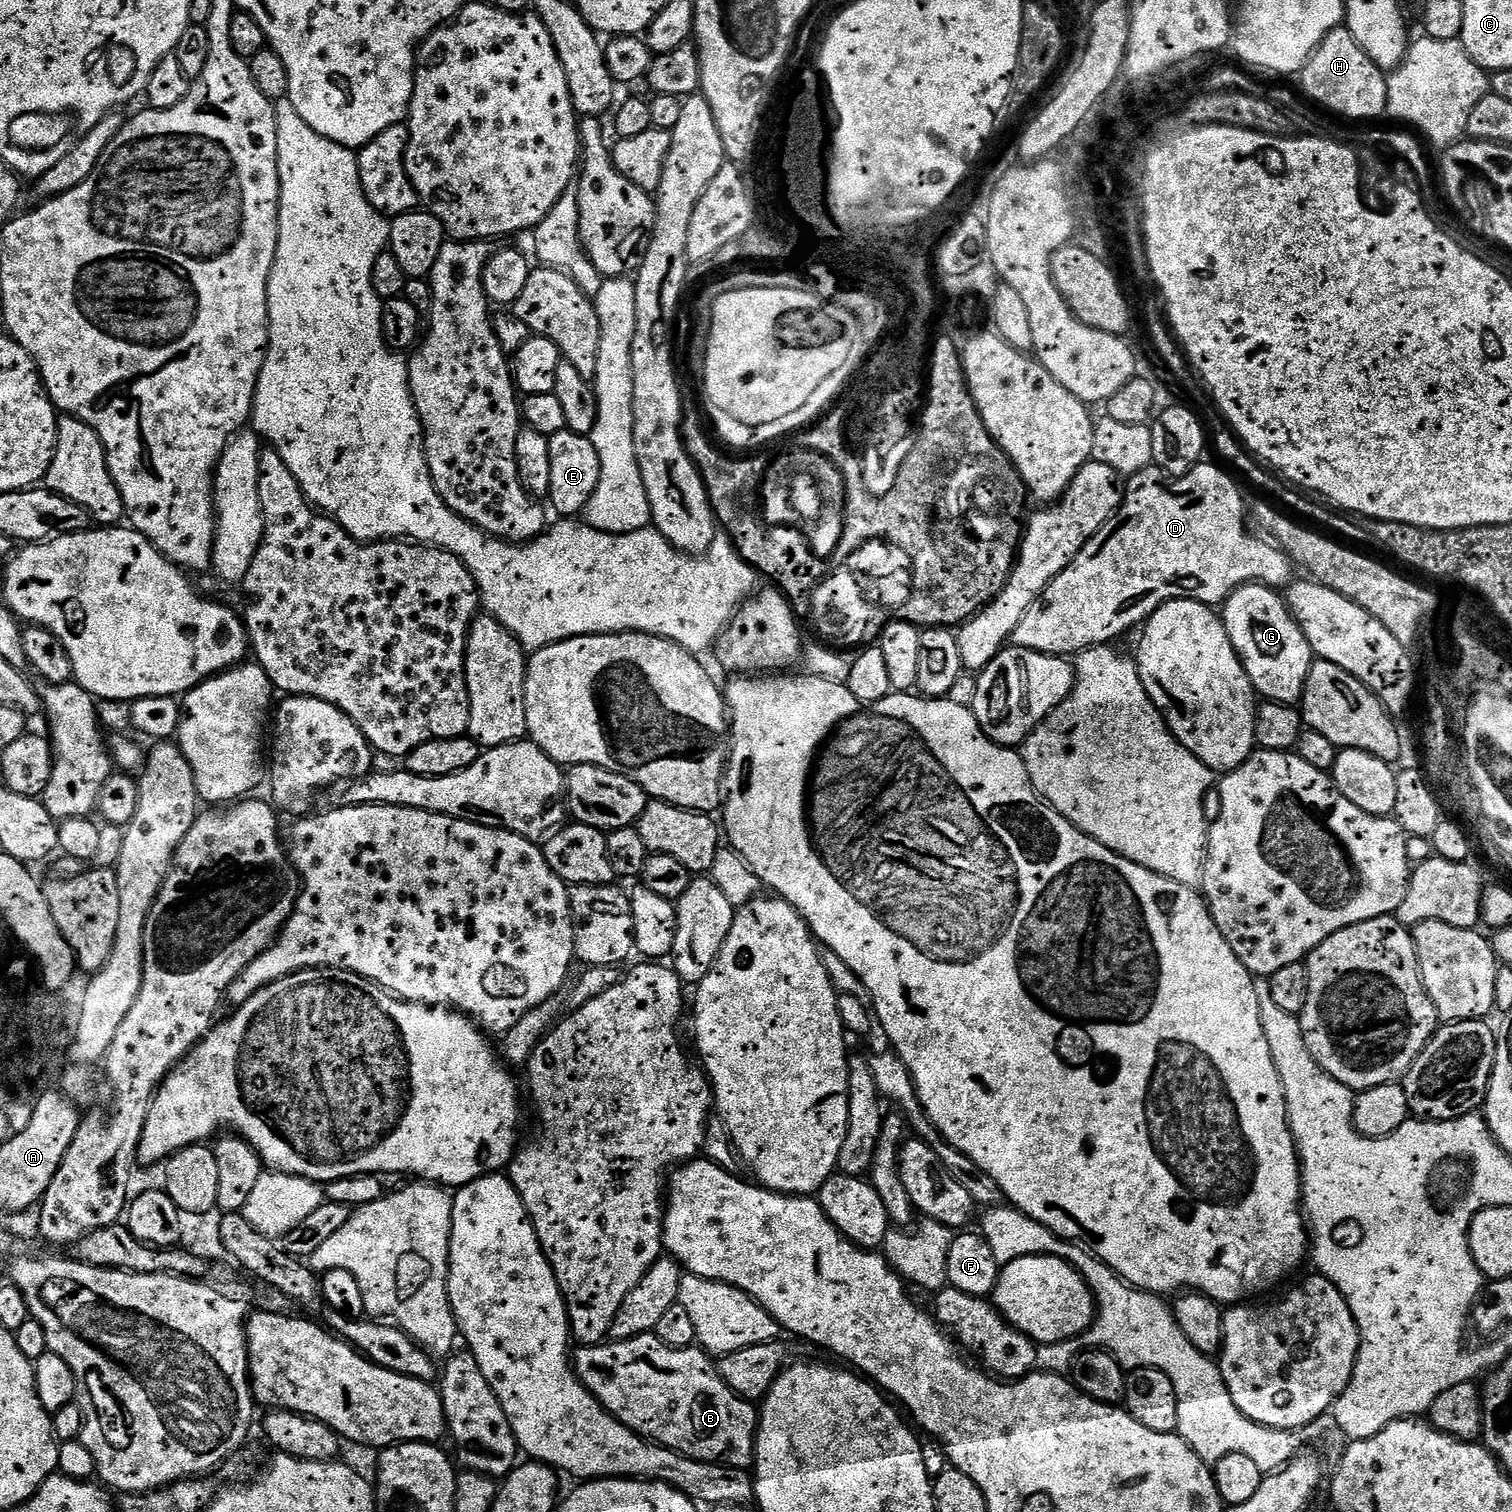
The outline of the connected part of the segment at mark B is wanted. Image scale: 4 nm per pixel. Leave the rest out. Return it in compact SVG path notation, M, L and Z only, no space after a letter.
M647 1332L633 1340L612 1340L611 1342L602 1344L577 1347L574 1352L574 1371L577 1378L586 1386L586 1390L590 1390L590 1394L596 1396L597 1402L601 1404L615 1420L622 1421L627 1428L634 1430L639 1436L644 1437L644 1439L661 1444L663 1448L680 1452L683 1456L689 1456L692 1460L701 1460L707 1464L724 1464L727 1468L743 1468L745 1470L753 1467L756 1459L757 1405L744 1400L738 1394L734 1394L734 1390L730 1390L730 1386L726 1386L726 1382L722 1382L713 1357L705 1352L703 1348L699 1346L671 1348L663 1344L655 1334Z

